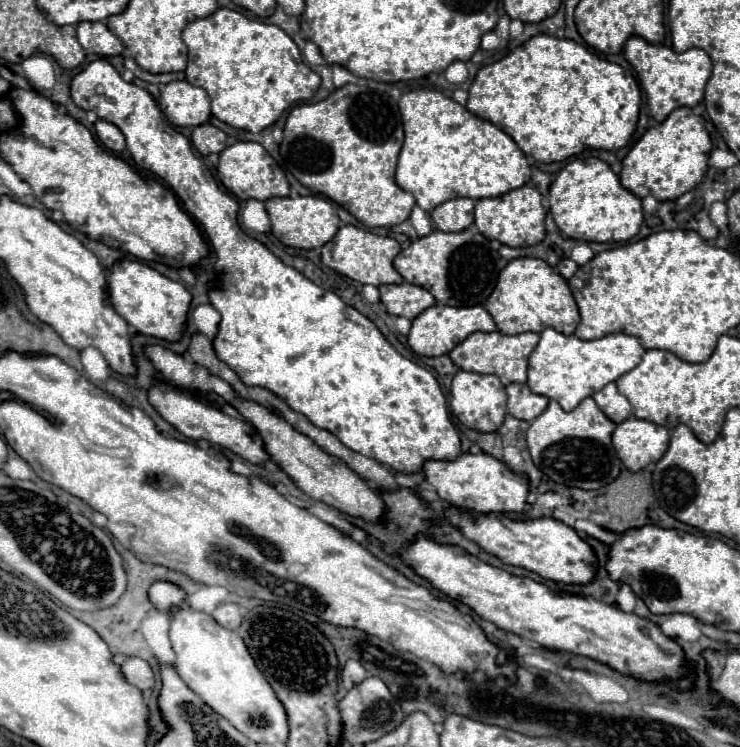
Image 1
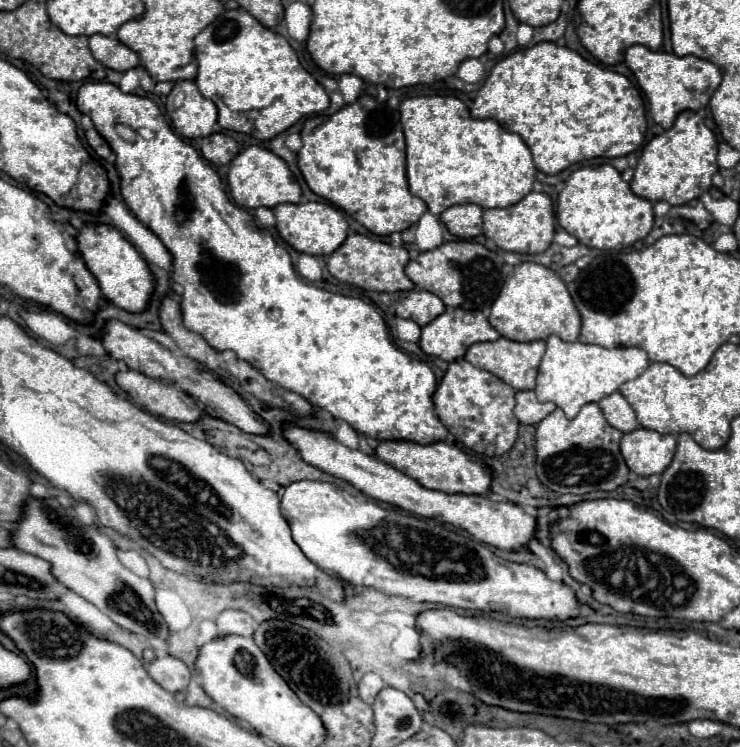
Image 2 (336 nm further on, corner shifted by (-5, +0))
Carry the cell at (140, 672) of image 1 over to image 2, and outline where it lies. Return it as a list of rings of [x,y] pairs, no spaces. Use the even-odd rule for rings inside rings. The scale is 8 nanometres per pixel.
[[[174,656],[154,658],[152,662],[144,664],[144,668],[152,676],[152,680],[156,680],[164,690],[168,690],[172,694],[180,692],[188,686],[190,670],[182,660],[178,660]]]

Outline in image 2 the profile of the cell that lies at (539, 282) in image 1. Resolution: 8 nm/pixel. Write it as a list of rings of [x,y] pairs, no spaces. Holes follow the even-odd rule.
[[[534,262],[514,266],[496,302],[489,308],[488,320],[500,332],[500,336],[516,342],[546,340],[552,334],[566,342],[576,342],[580,334],[580,314],[572,302],[572,296],[568,294],[566,284],[554,270]]]

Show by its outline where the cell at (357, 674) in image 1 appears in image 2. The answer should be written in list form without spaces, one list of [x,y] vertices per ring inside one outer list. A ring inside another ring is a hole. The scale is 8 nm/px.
[[[364,674],[362,676],[362,680],[360,680],[360,684],[358,684],[358,694],[360,694],[360,698],[364,700],[364,702],[368,702],[368,704],[372,704],[372,700],[376,698],[376,694],[384,688],[386,684],[382,682],[382,678],[378,676],[378,674]]]

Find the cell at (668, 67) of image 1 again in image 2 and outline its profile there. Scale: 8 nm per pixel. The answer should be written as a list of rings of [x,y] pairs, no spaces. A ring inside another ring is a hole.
[[[630,46],[626,50],[626,66],[634,72],[640,88],[644,90],[654,122],[658,122],[666,130],[674,124],[680,112],[700,110],[702,106],[706,106],[712,92],[722,82],[720,70],[710,60],[698,56],[676,56],[662,50],[654,52],[646,46]]]

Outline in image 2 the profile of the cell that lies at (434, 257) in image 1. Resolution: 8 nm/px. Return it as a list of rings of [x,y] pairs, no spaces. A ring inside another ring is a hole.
[[[454,240],[444,242],[440,248],[420,252],[414,260],[408,262],[406,276],[418,288],[424,288],[440,296],[440,300],[444,300],[446,306],[464,310],[488,310],[504,284],[502,266],[504,262],[498,252],[492,252],[478,242]]]

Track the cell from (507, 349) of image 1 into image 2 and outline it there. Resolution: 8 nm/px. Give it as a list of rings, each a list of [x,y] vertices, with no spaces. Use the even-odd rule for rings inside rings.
[[[498,338],[494,342],[478,342],[468,348],[464,360],[468,360],[472,366],[482,368],[510,384],[514,390],[534,390],[534,380],[538,374],[538,364],[544,354],[544,342],[534,340],[534,342],[514,342],[508,338]]]

